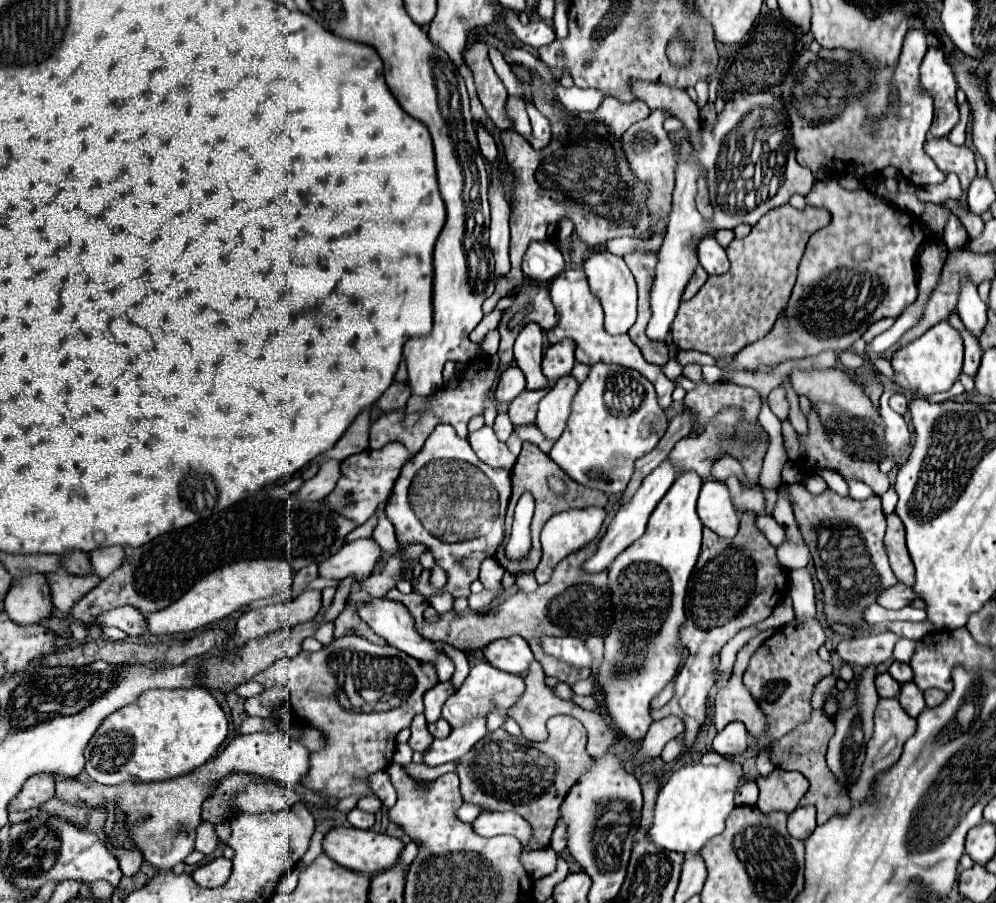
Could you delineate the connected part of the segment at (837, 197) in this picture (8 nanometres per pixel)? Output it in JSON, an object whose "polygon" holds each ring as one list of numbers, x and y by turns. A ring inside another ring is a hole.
{"polygon":[[834,178,816,180,812,190,806,194,806,204,828,210,832,214,832,222,810,236,798,268,798,280,792,290,792,298,782,318,778,318,776,326,772,328,772,334,740,350,740,354,730,364,732,370,756,370,760,364,776,366,790,358,816,356,824,350,834,350,840,354,848,350,856,340,860,340,860,336,874,322,882,318,898,318,904,308,918,298,916,258,920,246,926,242,926,230,918,216,888,204,864,188,856,192,844,190]]}

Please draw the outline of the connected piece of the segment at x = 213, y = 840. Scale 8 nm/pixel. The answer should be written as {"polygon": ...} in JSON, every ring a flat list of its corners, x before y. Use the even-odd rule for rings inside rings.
{"polygon":[[202,822,196,830,196,850,202,854,210,854,218,846,218,838,214,832,214,824]]}

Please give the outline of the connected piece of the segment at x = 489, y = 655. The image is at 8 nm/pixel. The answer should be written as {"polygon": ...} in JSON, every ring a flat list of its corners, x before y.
{"polygon":[[520,636,494,640,492,644,482,648,482,654,484,654,484,660,490,662,494,668,500,668,502,672,512,672,512,674,524,674,534,658,528,642]]}

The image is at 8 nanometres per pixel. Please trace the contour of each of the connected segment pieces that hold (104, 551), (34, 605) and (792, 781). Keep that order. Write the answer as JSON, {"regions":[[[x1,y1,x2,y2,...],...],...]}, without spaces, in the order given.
{"regions":[[[108,546,108,548,98,548,90,552,90,564,92,572,96,572,100,578,106,578,120,566,124,560,124,548,122,546]],[[26,574,14,578,6,594,4,610,16,624,38,624,50,616,52,600,44,574]],[[780,768,772,770,766,778,758,776,756,784,760,788,756,806,762,814,770,814,776,810,790,814,808,790,808,780,800,772,786,772]]]}

